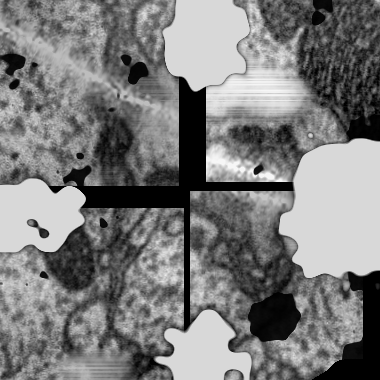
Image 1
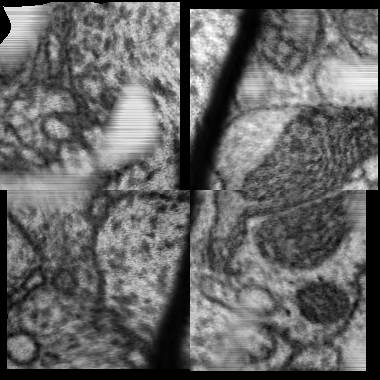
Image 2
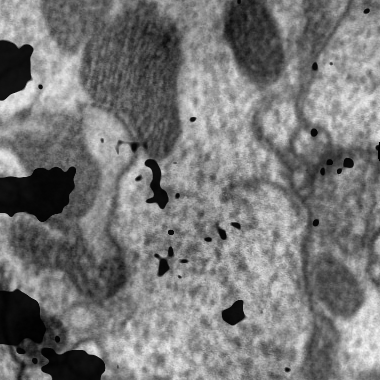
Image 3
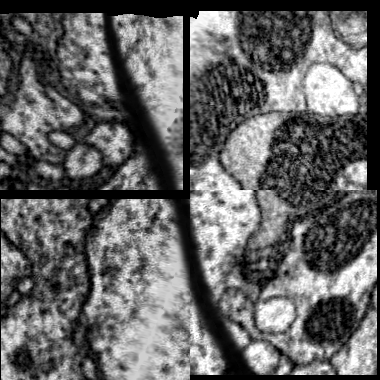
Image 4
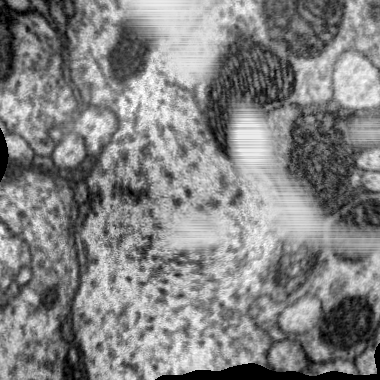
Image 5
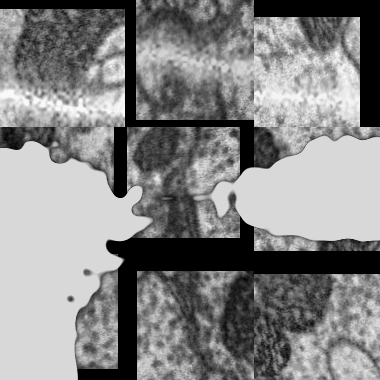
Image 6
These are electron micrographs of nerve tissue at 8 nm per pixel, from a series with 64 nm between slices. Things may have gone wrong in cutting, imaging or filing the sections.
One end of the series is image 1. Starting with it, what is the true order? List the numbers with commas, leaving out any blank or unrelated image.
1, 3, 6, 5, 4, 2

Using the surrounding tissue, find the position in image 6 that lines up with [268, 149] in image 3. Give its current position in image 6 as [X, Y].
[239, 13]

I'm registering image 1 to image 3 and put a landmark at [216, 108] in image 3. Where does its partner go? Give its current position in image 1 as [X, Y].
[27, 319]

